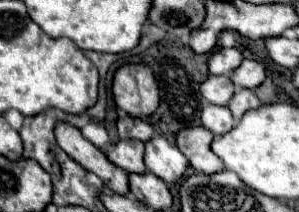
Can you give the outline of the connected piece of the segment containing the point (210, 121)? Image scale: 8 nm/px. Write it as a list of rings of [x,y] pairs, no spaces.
[[[209,104],[201,110],[201,124],[207,130],[211,130],[213,134],[225,134],[225,132],[229,132],[229,128],[233,128],[235,118],[231,116],[227,106]]]

